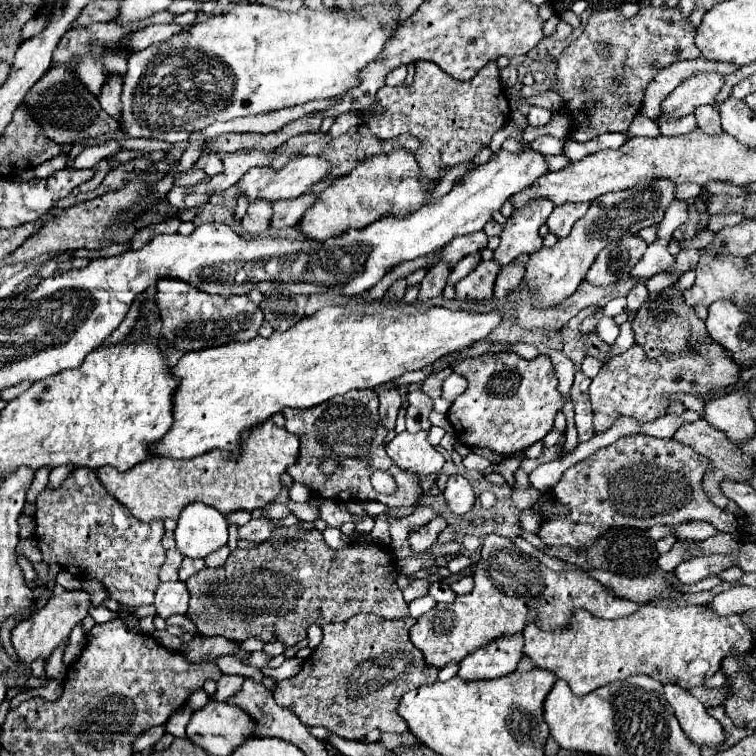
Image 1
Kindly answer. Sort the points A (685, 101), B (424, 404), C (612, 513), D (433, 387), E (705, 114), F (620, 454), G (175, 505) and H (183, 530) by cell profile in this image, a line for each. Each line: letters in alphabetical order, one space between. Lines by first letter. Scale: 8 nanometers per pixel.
A
B
C F
D
E
G
H

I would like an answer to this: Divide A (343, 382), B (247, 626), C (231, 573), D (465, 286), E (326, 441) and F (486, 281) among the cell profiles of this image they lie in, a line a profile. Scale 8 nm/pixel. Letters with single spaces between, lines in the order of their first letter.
A
B C
D F
E

